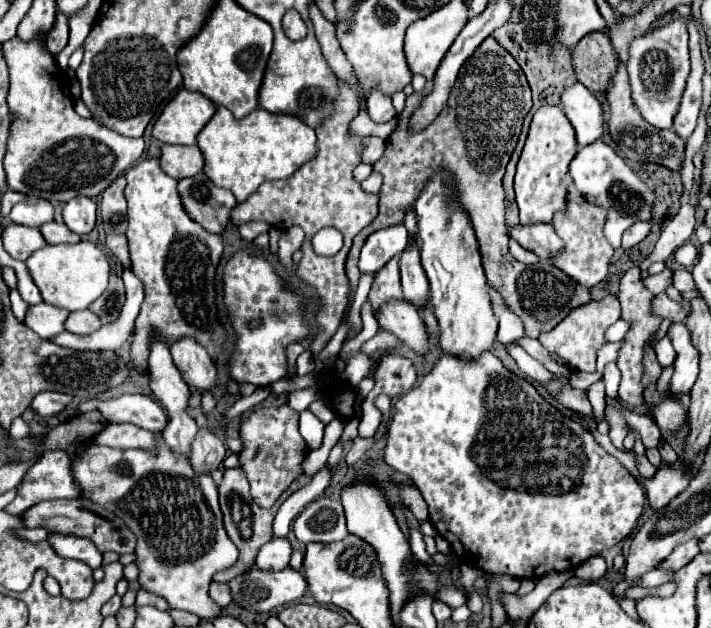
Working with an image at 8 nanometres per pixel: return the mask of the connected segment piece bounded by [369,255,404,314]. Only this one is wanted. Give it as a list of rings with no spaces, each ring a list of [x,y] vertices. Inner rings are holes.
[[[398,255],[384,266],[384,270],[376,272],[376,280],[369,292],[369,301],[374,314],[380,310],[382,304],[390,300],[404,300],[400,278],[400,256]],[[380,276],[383,276],[383,280],[380,280]]]

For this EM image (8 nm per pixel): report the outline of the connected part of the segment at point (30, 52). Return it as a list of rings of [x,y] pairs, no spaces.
[[[14,36],[2,44],[2,54],[10,70],[8,106],[18,114],[4,158],[10,190],[50,202],[68,202],[76,196],[94,198],[142,156],[142,138],[122,136],[98,120],[84,120],[74,112],[70,78],[50,56],[46,38],[18,40]]]

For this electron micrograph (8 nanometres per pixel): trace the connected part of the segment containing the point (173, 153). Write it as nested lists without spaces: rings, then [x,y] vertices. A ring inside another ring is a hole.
[[[162,146],[160,150],[160,168],[176,178],[188,178],[202,170],[204,158],[198,146]]]

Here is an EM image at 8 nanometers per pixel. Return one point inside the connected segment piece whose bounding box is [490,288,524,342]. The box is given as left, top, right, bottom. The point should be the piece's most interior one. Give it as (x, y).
(510, 328)

